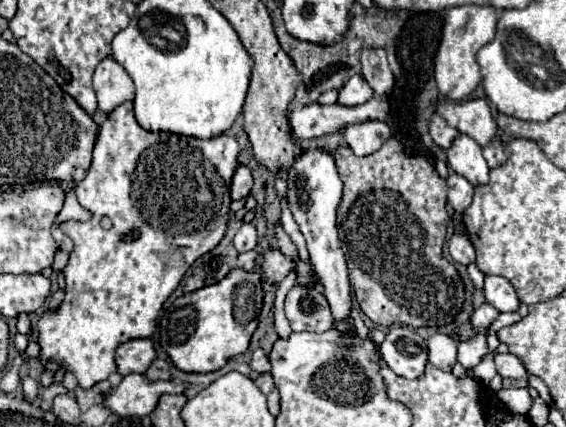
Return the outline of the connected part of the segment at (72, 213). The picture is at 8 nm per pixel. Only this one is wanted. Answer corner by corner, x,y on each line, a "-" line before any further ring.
72,187
72,189
68,189
68,191
66,191
66,201
64,201
64,207
62,207
62,211
58,213
58,217
56,217
56,223
60,225
60,223
70,221
70,219
84,221
84,219
88,219
88,217
90,217
90,215
88,215
88,211
84,211
84,209
78,205
78,201
76,201
74,187

